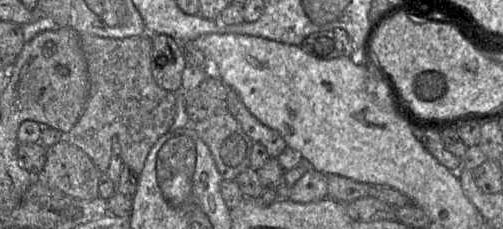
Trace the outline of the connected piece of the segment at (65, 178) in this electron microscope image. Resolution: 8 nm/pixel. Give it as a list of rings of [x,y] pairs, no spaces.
[[[60,141],[46,148],[46,162],[36,180],[76,199],[99,197],[102,172],[84,151],[68,141]]]

